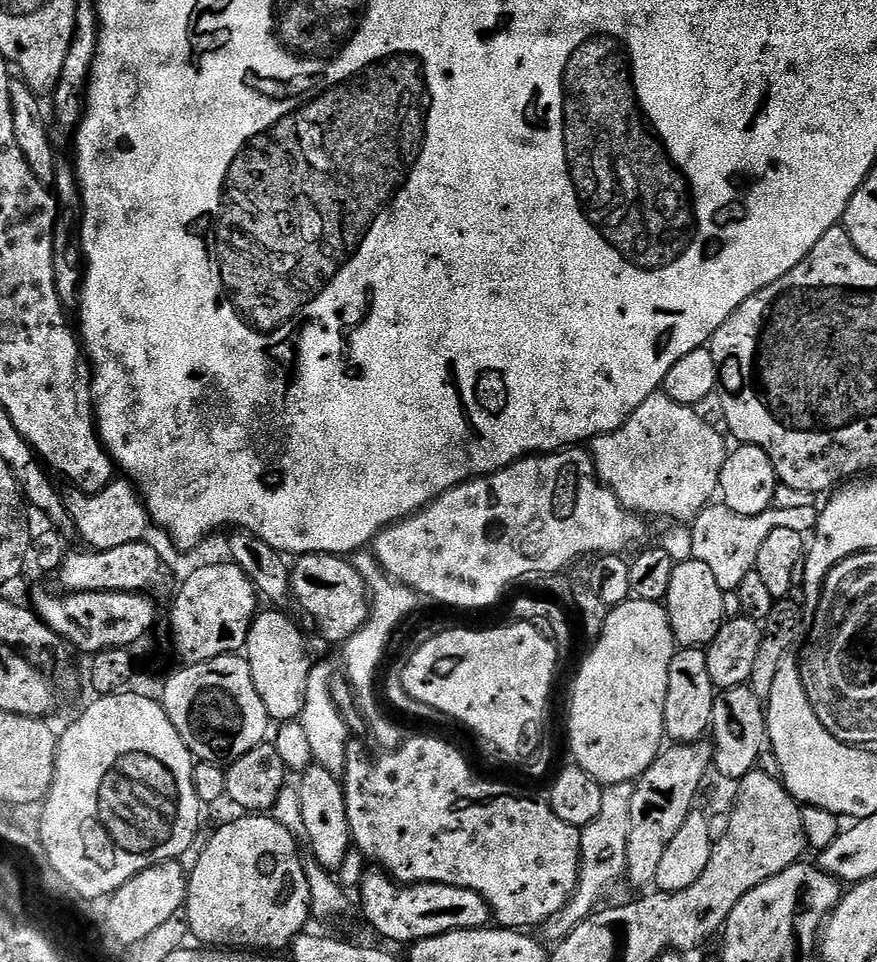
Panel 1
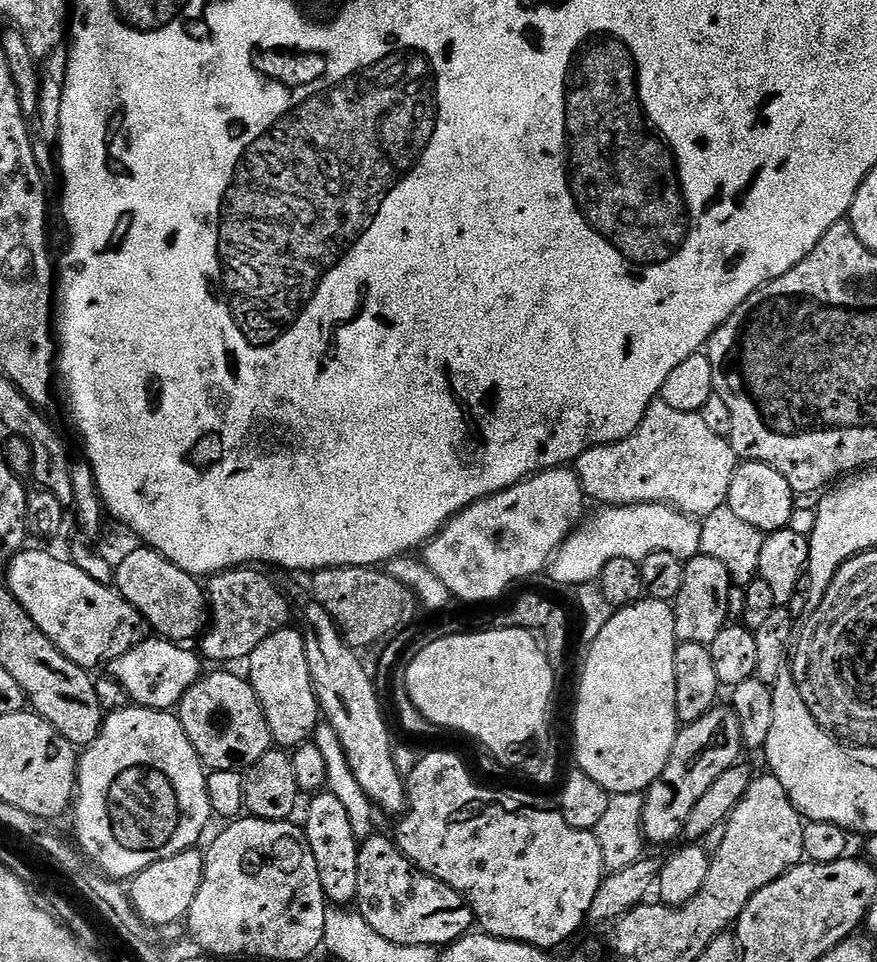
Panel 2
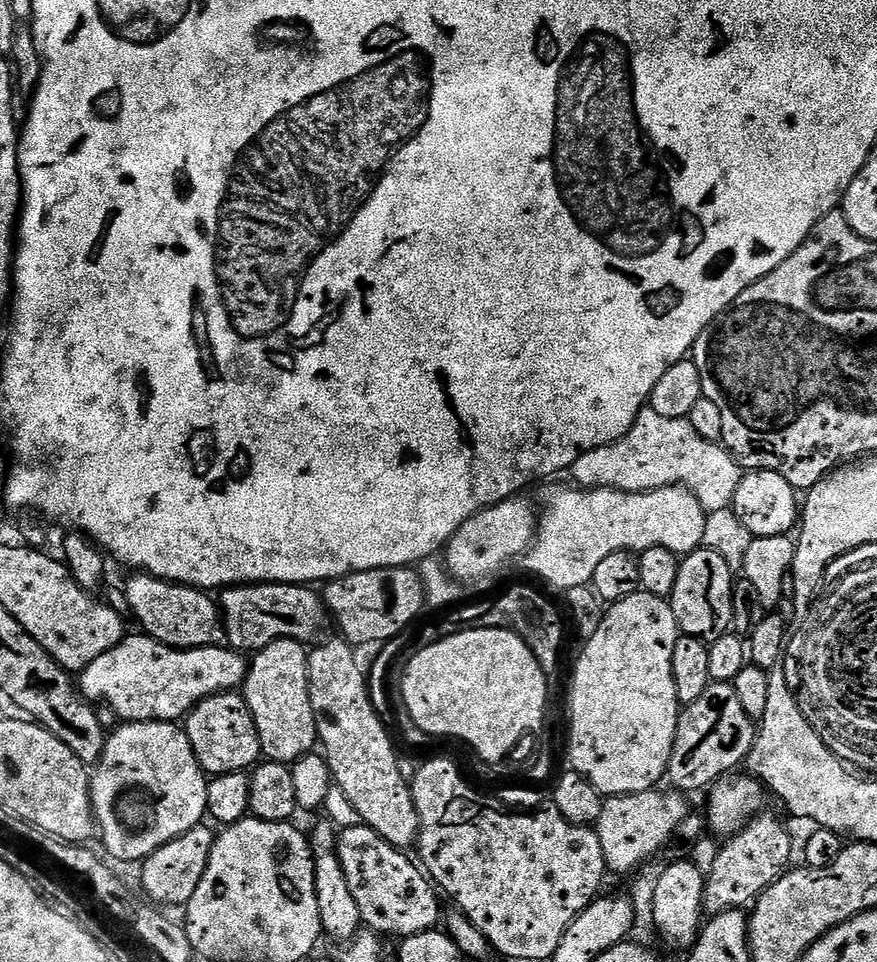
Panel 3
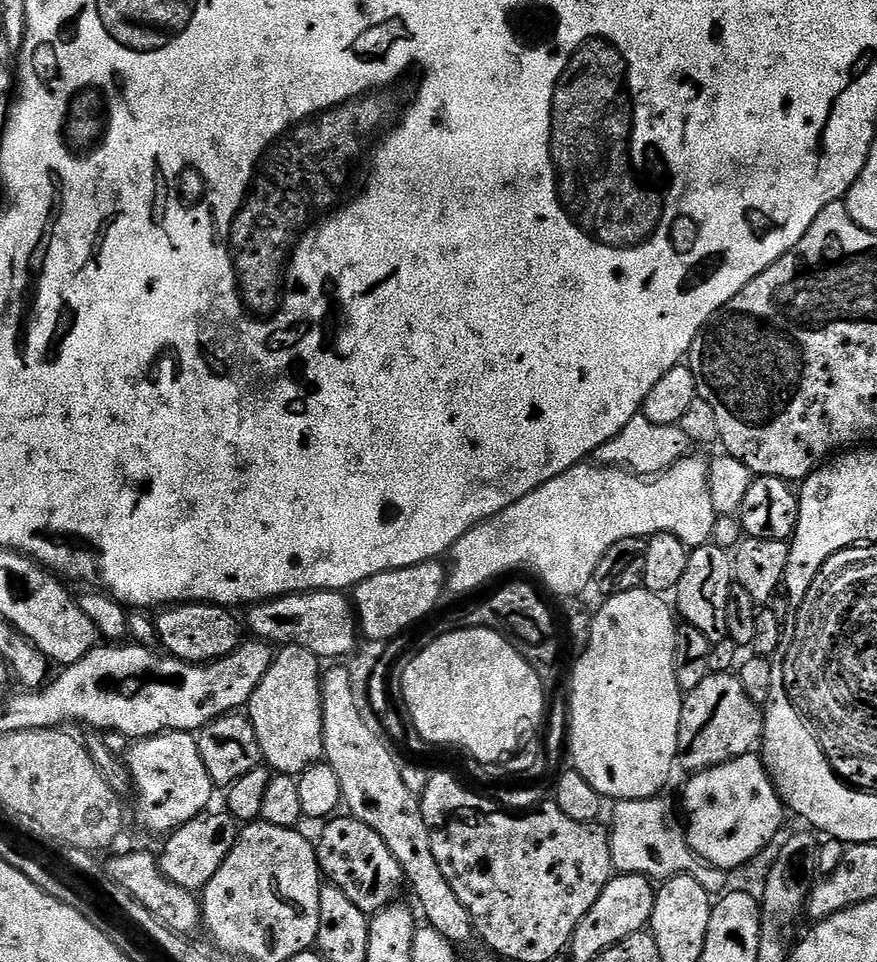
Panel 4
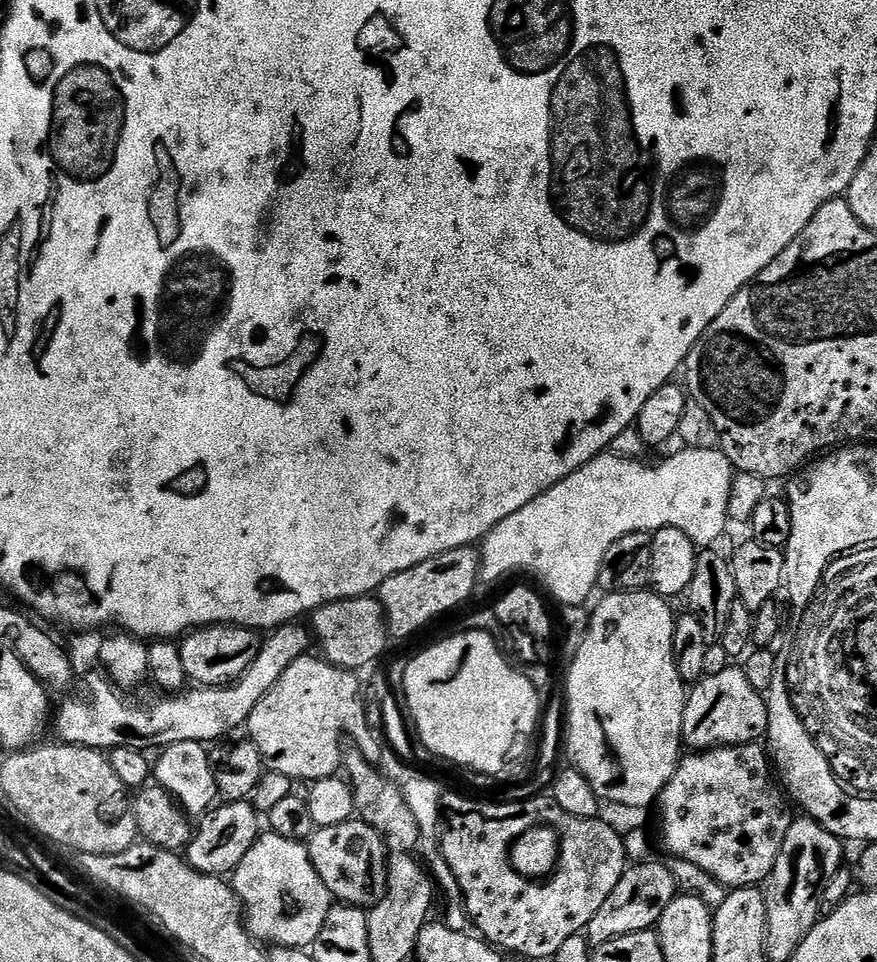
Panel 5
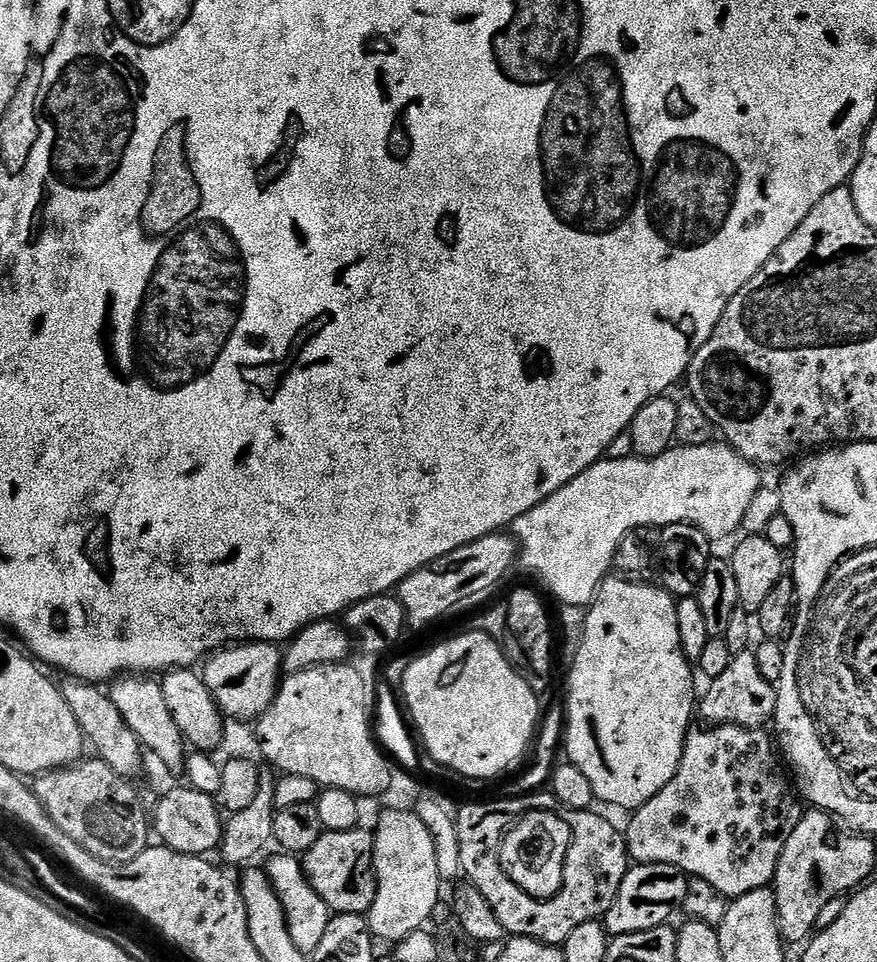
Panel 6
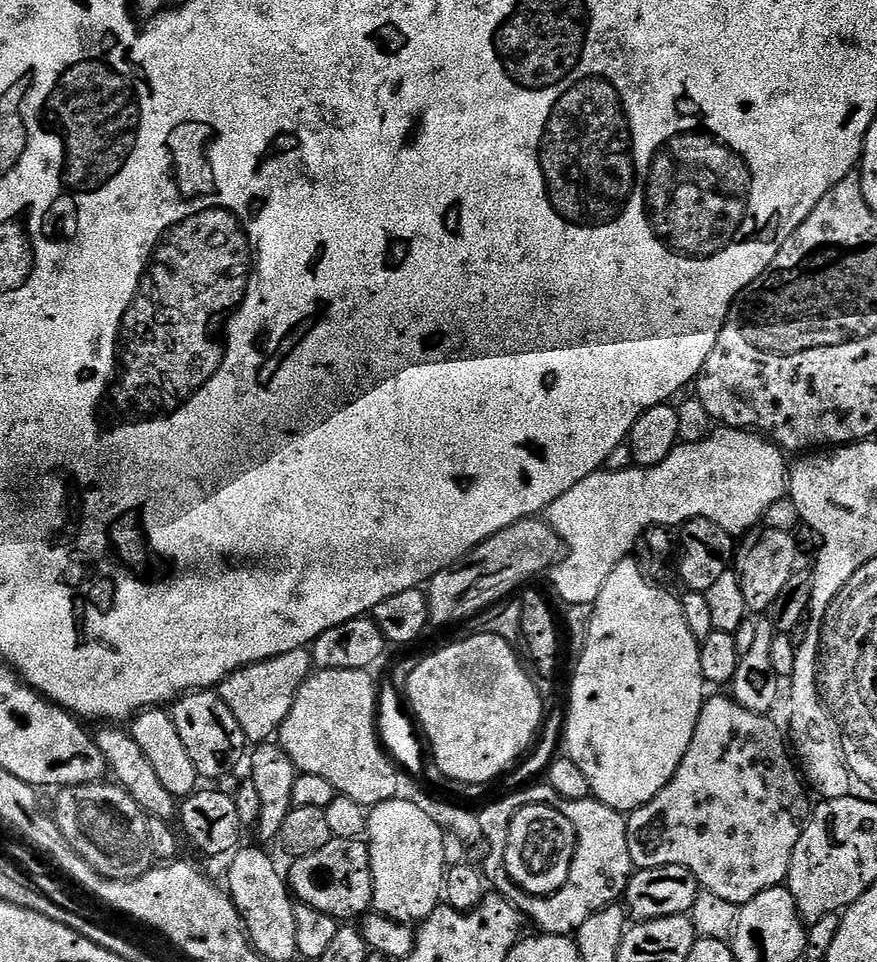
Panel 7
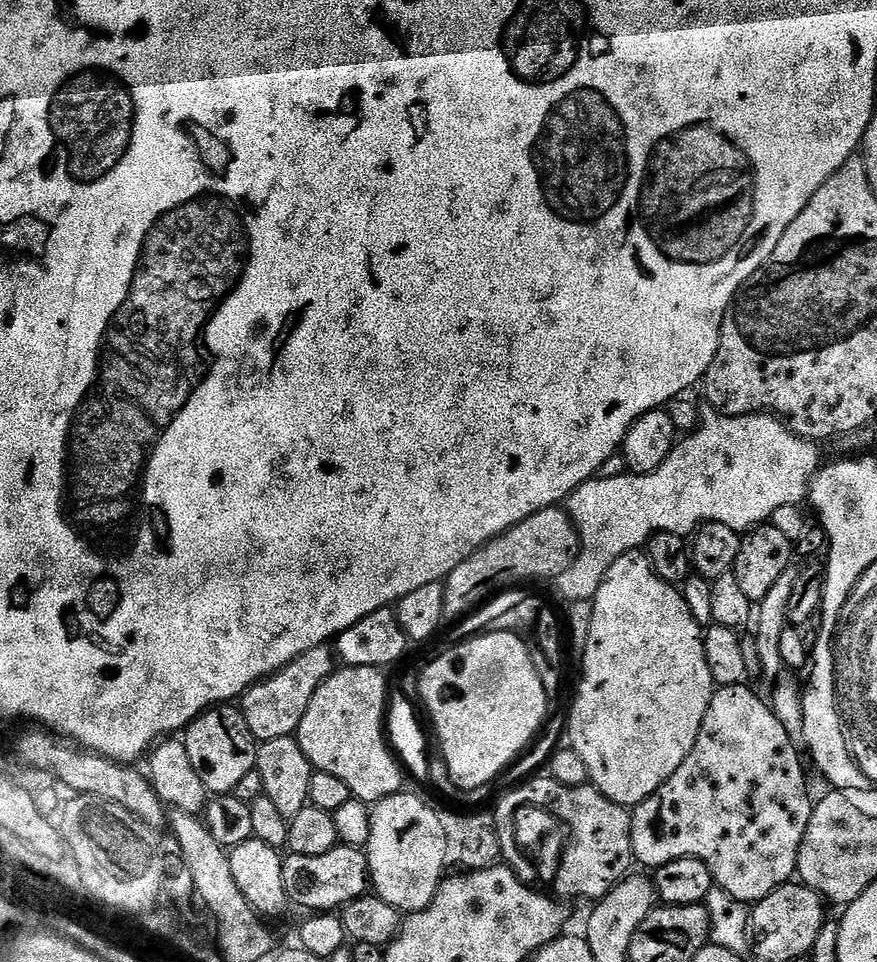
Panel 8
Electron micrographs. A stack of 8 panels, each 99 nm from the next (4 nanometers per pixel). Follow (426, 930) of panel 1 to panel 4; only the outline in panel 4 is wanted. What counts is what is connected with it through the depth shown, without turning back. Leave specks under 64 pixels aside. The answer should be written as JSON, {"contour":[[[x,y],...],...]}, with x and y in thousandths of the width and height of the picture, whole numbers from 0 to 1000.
{"contour":[[[400,846],[391,847],[375,851],[366,860],[371,861],[365,865],[365,874],[359,874],[366,907],[388,923],[399,933],[399,938],[408,942],[408,946],[417,950],[434,948],[455,932],[452,930],[455,929],[456,922],[462,922],[458,900],[426,862],[406,852]]]}

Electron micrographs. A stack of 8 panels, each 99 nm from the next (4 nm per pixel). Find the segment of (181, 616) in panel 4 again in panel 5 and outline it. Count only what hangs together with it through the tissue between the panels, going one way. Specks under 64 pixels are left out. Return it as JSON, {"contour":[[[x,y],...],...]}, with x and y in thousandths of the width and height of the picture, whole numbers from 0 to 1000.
{"contour":[[[244,649],[239,653],[222,654],[204,666],[208,696],[212,696],[214,707],[229,715],[250,715],[252,711],[265,711],[294,684],[299,665],[288,654],[270,653],[267,649]]]}

